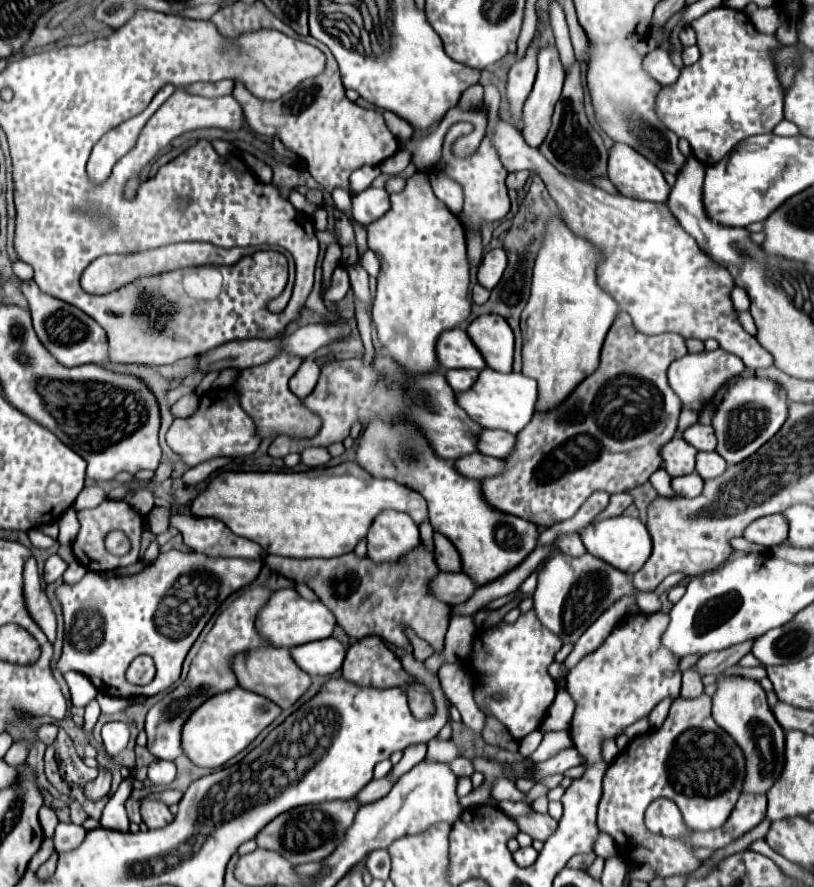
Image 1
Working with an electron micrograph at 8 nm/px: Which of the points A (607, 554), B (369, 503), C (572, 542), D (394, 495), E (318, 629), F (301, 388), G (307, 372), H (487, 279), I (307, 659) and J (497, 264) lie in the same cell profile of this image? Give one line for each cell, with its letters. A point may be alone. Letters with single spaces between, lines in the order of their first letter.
A
B D
C
E
F G
H J
I

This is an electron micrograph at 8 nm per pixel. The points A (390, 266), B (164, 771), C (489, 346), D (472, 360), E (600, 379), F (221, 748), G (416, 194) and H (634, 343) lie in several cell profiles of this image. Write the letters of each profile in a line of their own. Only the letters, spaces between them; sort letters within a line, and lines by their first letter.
A G
B
C
D
E H
F

